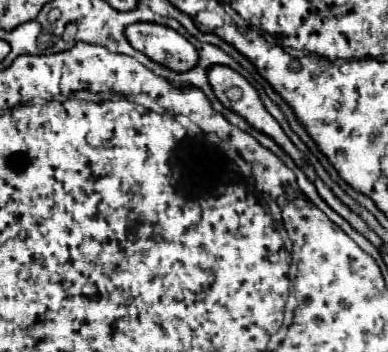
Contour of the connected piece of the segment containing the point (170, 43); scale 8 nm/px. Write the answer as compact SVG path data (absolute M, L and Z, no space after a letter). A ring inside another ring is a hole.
M133 23L125 29L125 37L137 51L175 71L189 71L197 63L197 49L171 27Z

